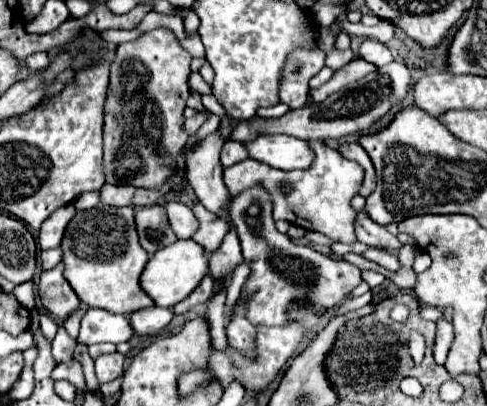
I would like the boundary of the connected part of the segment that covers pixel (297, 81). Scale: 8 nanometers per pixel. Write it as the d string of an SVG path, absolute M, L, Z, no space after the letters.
M296 49L284 69L280 83L280 101L288 103L290 109L300 109L308 103L308 81L324 67L324 53L320 49Z

